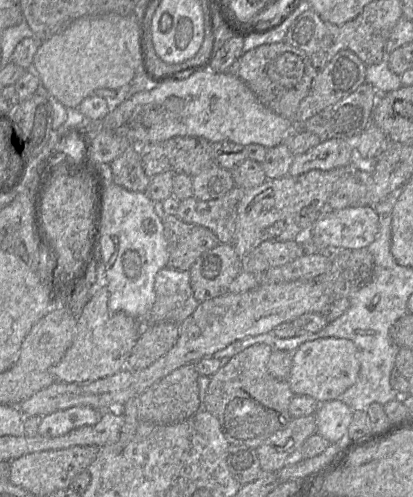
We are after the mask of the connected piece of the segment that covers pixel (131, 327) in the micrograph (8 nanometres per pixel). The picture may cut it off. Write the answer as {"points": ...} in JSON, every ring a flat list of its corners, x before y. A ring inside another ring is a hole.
{"points":[[107,286,98,289,77,316,75,335,71,346,59,363,52,367,56,381,88,382,112,374,125,367,140,333,143,323,122,311,112,312,108,308,109,291]]}

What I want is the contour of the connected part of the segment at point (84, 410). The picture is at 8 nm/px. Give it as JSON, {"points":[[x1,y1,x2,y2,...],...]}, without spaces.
{"points":[[73,406,43,416,38,428,42,437,62,436,82,426,97,423,103,411,91,406]]}

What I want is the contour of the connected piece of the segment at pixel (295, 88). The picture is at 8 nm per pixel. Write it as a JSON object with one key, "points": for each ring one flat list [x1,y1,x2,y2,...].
{"points":[[285,41,263,44,244,52,228,69,252,90,262,104,293,121,301,101,314,84,317,71,303,50]]}

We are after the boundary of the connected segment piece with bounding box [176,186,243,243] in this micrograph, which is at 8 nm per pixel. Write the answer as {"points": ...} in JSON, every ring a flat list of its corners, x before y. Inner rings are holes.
{"points":[[234,186,217,199,200,200,192,196,180,201,176,216,186,223,210,229,220,243,232,243,242,192,242,189]]}

